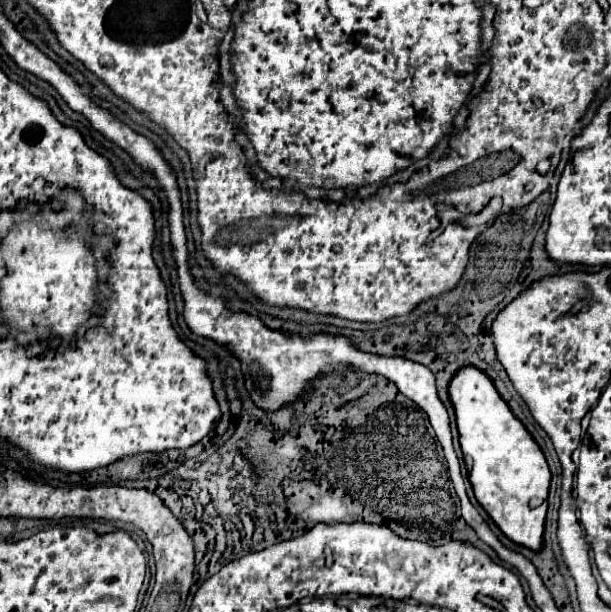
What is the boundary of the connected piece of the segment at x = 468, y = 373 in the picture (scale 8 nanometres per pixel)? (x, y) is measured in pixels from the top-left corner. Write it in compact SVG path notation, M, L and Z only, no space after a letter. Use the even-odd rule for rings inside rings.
M462 366L450 380L448 394L454 406L460 446L468 462L468 480L476 500L510 540L540 550L550 488L550 468L540 446L526 426L512 414L490 376L476 366ZM532 498L542 500L542 504L530 506Z

